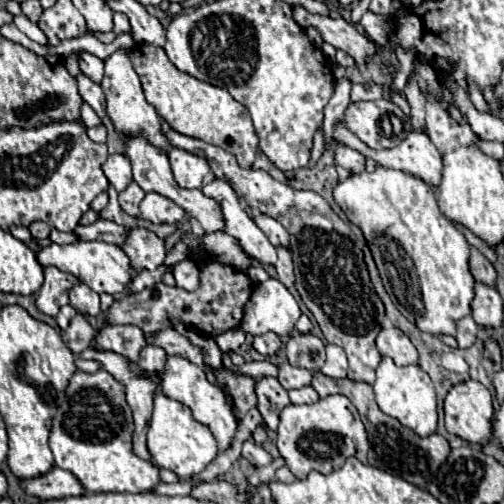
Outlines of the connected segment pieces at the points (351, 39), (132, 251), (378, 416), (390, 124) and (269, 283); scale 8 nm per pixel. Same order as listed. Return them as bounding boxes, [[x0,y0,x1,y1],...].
[[292,5,376,63],[122,227,166,271],[312,373,450,487],[344,99,412,149],[242,277,300,335]]

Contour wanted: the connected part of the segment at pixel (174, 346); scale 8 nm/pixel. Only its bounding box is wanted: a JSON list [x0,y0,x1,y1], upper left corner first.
[146,329,208,369]

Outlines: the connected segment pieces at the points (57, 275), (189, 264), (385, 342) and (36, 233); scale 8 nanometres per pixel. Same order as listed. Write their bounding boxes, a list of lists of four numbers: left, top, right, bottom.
[[36,267,78,317],[172,259,198,291],[376,327,418,365],[30,221,50,239]]

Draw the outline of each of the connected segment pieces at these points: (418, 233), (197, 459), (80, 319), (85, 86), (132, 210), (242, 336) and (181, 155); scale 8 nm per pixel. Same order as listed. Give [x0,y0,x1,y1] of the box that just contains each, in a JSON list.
[[334,165,474,335],[148,393,218,479],[62,313,94,355],[76,73,106,117],[120,181,144,217],[216,327,246,353],[168,147,210,189]]

